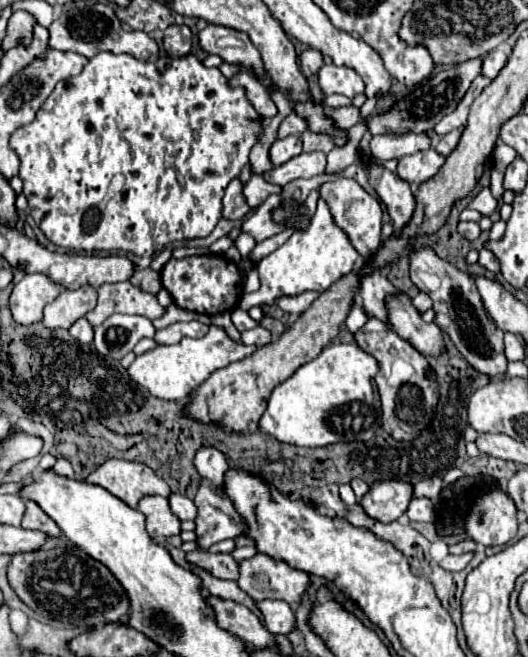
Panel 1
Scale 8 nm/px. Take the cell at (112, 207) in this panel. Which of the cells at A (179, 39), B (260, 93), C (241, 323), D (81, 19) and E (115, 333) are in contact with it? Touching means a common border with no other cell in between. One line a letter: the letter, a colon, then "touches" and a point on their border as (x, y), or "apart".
A: touches (178, 56)
B: touches (247, 97)
C: apart
D: touches (123, 53)
E: apart

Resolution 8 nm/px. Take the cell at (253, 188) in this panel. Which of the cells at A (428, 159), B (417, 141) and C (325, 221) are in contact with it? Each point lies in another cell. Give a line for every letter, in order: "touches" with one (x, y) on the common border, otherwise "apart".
A: apart
B: apart
C: apart

